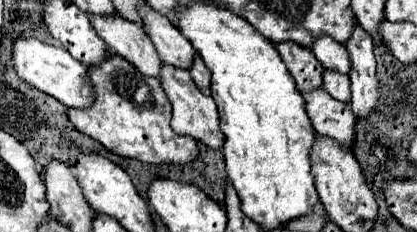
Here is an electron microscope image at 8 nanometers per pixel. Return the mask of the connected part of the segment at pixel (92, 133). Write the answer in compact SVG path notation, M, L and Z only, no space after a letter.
M116 54L98 70L90 70L90 78L98 94L94 106L90 110L68 110L68 118L78 132L94 138L112 154L144 164L184 166L198 158L198 144L192 138L174 134L170 128L170 102L158 80L146 78Z

